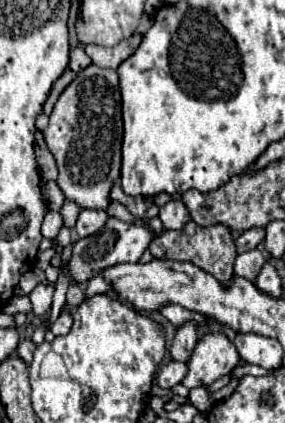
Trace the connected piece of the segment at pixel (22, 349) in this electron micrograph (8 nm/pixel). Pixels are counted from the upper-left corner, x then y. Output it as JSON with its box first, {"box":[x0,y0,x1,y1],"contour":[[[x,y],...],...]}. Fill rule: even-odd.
{"box":[16,340,34,364],"contour":[[[24,340],[24,342],[18,344],[16,352],[18,352],[18,356],[20,356],[26,364],[30,364],[30,362],[32,362],[32,354],[34,354],[34,344],[32,344],[30,340]]]}

